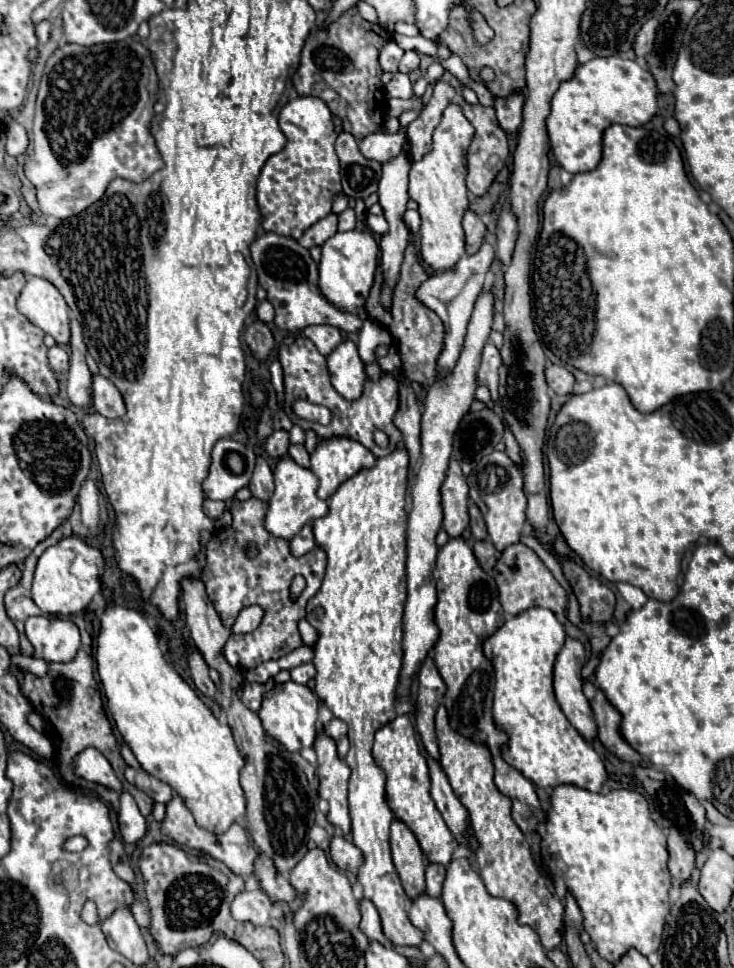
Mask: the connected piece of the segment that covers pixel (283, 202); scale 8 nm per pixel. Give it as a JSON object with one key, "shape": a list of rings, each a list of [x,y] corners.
{"shape":[[[312,96],[290,100],[282,108],[278,124],[288,142],[262,166],[256,198],[262,214],[262,228],[298,240],[306,228],[330,214],[332,198],[342,194],[340,164],[334,152],[336,132],[326,102]]]}

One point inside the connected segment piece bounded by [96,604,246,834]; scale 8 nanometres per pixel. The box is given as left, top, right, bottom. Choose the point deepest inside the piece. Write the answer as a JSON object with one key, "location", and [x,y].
{"location":[174,735]}

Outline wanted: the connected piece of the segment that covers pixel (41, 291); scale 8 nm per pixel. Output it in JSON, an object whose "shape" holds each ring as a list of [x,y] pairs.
{"shape":[[[38,276],[28,278],[16,300],[16,306],[20,314],[50,334],[60,346],[70,342],[68,304],[54,284]]]}

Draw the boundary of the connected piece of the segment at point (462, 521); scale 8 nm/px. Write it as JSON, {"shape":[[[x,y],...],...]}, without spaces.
{"shape":[[[450,458],[448,476],[442,484],[442,508],[444,508],[444,522],[442,528],[448,532],[450,538],[456,538],[468,526],[468,484],[462,476],[460,464],[456,458]]]}

